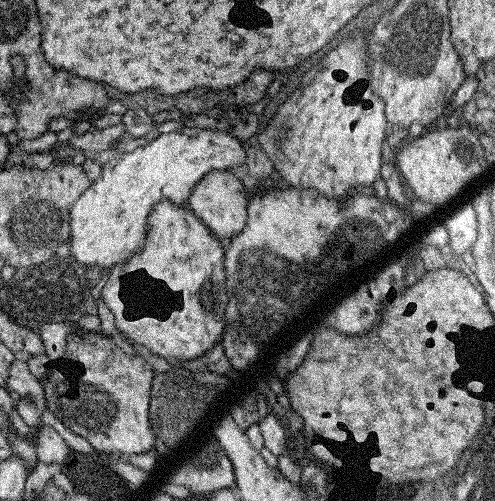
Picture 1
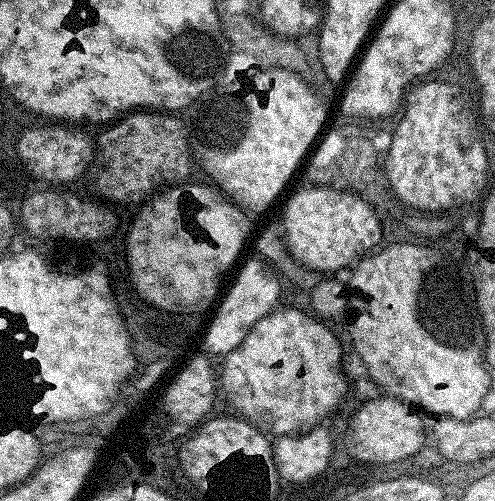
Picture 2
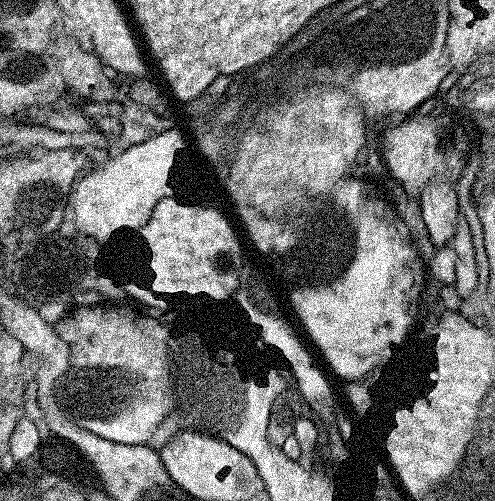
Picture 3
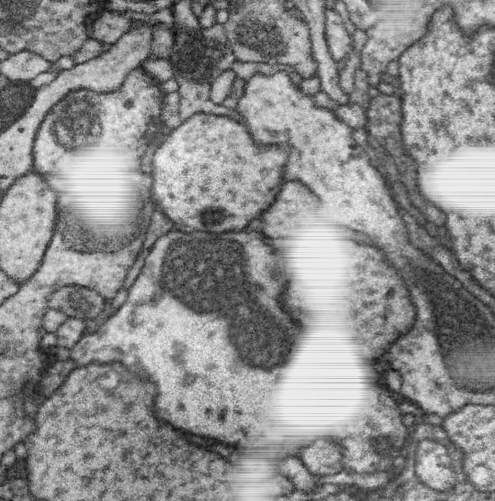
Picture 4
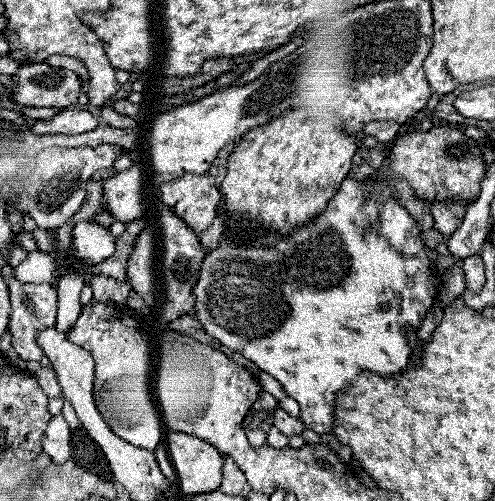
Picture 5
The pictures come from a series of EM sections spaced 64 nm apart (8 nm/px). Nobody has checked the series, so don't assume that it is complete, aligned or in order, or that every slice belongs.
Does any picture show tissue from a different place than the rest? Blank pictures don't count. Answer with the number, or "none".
2

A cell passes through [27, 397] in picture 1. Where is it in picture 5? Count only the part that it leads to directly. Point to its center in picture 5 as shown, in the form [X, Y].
[35, 307]

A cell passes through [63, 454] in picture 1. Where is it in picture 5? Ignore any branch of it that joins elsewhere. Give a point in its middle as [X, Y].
[56, 439]

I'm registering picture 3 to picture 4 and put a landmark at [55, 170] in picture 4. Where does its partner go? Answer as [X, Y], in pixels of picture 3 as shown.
[160, 424]

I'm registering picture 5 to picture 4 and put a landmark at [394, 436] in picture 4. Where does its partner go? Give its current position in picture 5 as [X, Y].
[443, 134]

